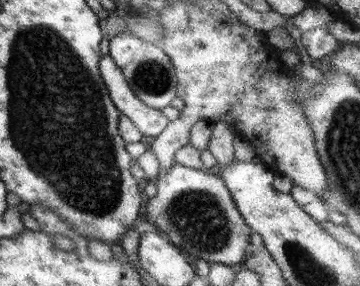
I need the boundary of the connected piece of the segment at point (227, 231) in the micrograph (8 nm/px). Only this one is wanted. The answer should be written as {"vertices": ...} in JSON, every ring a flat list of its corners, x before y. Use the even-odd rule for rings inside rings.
{"vertices":[[173,162,160,176,154,178,155,193,147,200,145,213,155,231,165,234,169,243,177,246,181,252,210,264,220,263,238,268,245,260,248,249,249,234,252,232,239,215,232,197,219,175,212,170,193,169]]}

